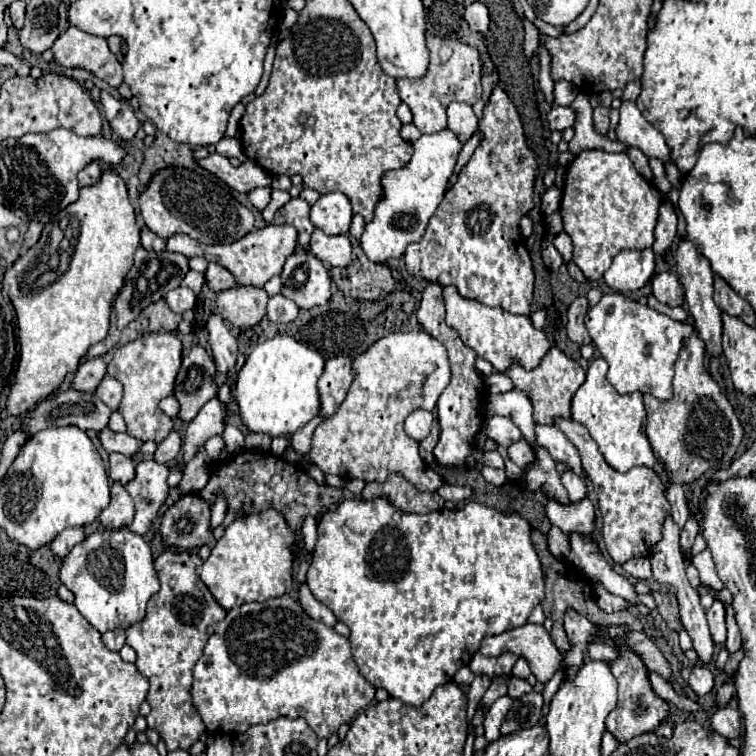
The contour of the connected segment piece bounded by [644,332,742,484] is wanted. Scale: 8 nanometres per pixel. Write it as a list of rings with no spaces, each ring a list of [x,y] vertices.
[[[696,332],[690,336],[690,340],[686,340],[678,356],[676,374],[672,380],[672,398],[658,400],[650,394],[644,394],[644,404],[648,412],[648,440],[654,448],[654,454],[658,460],[662,460],[662,464],[666,464],[666,470],[676,484],[694,482],[706,470],[726,468],[732,462],[742,442],[742,426],[730,402],[704,368],[704,346]]]

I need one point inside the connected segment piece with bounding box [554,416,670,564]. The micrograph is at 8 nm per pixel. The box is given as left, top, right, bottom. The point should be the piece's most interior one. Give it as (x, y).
(632, 505)

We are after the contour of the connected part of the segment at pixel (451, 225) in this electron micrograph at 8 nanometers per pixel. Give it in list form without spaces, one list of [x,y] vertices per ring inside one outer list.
[[[500,84],[494,86],[490,100],[484,106],[478,130],[482,132],[482,140],[470,156],[468,164],[458,172],[458,180],[446,192],[442,204],[438,206],[438,212],[434,214],[434,220],[430,220],[426,236],[406,248],[406,270],[408,274],[424,278],[428,282],[436,282],[442,286],[452,284],[462,292],[462,296],[478,300],[484,306],[500,306],[512,314],[528,316],[534,288],[534,272],[518,224],[520,218],[534,206],[532,194],[538,166],[534,152],[526,144],[516,106],[500,88]]]

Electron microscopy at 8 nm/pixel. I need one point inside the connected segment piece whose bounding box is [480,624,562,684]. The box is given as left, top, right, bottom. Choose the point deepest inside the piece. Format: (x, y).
(533, 642)

